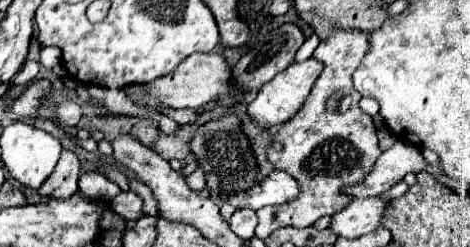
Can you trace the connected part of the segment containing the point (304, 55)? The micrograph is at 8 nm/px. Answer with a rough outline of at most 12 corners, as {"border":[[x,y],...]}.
{"border":[[311,34],[295,54],[295,60],[307,60],[317,48],[317,36]]}

